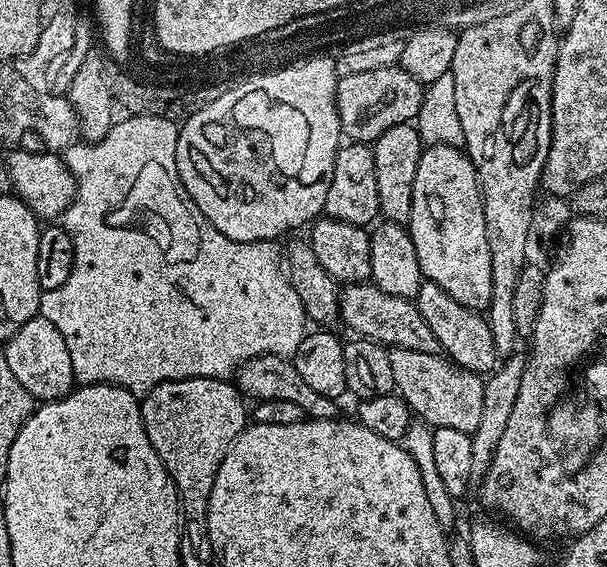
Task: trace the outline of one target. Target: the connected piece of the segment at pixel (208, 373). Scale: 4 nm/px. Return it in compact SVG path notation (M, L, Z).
M131 115L124 116L124 119L113 121L110 132L106 137L98 139L96 142L87 140L77 141L75 144L63 151L62 157L65 164L68 165L69 172L74 176L76 181L76 194L72 198L62 215L62 225L64 231L70 236L70 240L74 244L74 264L70 276L66 276L66 280L62 284L58 284L58 288L53 290L45 290L40 296L40 313L39 317L50 320L50 324L54 324L54 328L58 328L58 332L62 332L62 336L66 340L66 348L70 348L70 364L74 364L74 376L80 386L97 386L100 382L109 382L112 386L121 386L126 388L134 395L143 396L150 393L158 384L163 382L173 382L174 380L182 380L183 378L223 378L231 379L236 371L240 369L242 363L251 358L257 358L263 354L283 354L291 356L296 353L298 344L302 344L306 333L306 315L304 313L304 305L302 300L298 300L298 292L294 292L294 288L290 284L285 267L282 265L282 254L276 251L277 243L270 242L235 242L226 236L222 236L222 232L218 232L218 228L214 228L214 224L210 224L210 220L206 220L206 216L202 216L202 212L198 208L198 204L194 204L194 200L190 200L190 192L186 192L186 188L182 184L182 180L178 176L178 164L176 163L176 149L178 148L178 136L180 135L180 126L172 122L165 116L158 115Z

